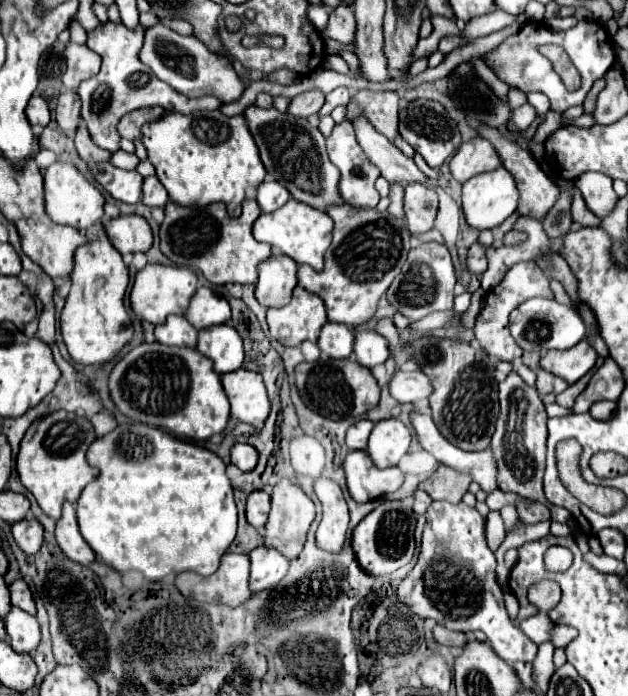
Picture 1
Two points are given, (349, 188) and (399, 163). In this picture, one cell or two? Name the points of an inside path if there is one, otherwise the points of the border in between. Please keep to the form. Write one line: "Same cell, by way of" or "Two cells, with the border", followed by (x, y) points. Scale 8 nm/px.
Two cells, with the border (351, 120), (360, 147), (362, 147), (366, 157), (378, 167), (381, 176)

